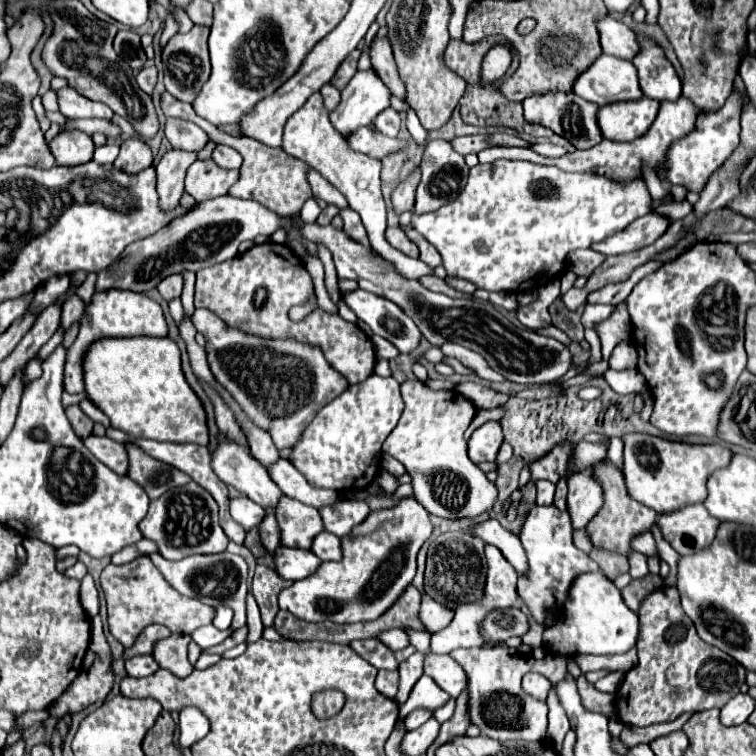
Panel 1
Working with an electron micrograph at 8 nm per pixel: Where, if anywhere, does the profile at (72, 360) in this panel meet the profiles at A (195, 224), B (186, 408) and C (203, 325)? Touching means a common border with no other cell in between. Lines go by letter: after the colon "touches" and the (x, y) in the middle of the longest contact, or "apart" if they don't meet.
A: touches (123, 289)
B: touches (113, 337)
C: apart

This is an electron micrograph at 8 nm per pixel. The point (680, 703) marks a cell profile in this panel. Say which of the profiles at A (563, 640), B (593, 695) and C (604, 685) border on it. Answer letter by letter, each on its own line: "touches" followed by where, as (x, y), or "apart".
A: touches (640, 629)
B: touches (614, 704)
C: touches (620, 685)

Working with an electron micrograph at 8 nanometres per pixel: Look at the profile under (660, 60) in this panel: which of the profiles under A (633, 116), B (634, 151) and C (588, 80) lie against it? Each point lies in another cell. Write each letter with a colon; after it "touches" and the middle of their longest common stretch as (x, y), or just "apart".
A: touches (652, 100)
B: touches (672, 101)
C: touches (638, 78)

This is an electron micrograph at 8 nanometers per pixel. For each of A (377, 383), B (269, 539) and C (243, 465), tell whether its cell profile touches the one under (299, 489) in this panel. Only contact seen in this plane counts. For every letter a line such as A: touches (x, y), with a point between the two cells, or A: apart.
A: touches (308, 481)
B: apart
C: touches (274, 481)

